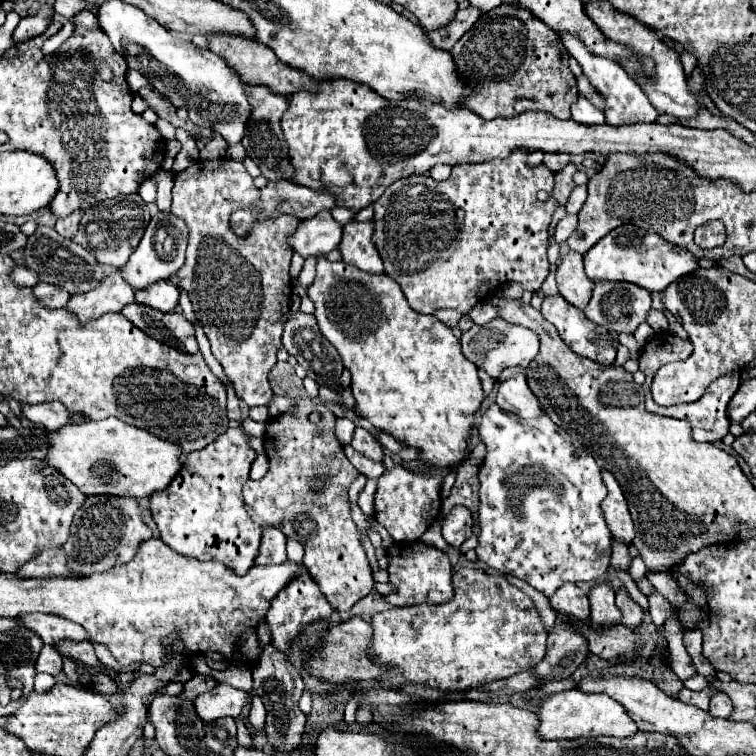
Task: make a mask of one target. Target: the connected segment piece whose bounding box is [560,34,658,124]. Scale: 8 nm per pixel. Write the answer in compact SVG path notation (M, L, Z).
M560 34L560 40L564 42L566 50L578 60L578 64L582 66L584 76L588 78L588 82L592 84L592 88L604 98L604 114L606 114L606 122L608 124L656 122L656 118L658 118L656 108L650 104L650 100L644 94L644 90L626 74L626 70L618 62L606 60L606 58L598 58L598 56L590 54L586 50L586 46L582 46L582 42L578 42L578 38L572 38L570 34Z

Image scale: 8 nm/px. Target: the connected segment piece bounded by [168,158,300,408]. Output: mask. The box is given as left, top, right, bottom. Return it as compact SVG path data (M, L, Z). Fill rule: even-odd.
M218 158L218 160L198 160L184 172L174 174L172 188L172 212L178 218L186 220L190 226L190 242L186 250L184 266L168 278L174 286L188 292L188 298L194 306L196 318L202 324L206 338L210 340L212 354L222 364L226 376L232 380L236 388L236 396L252 406L266 406L272 400L272 390L268 384L268 372L276 364L276 354L282 348L282 332L288 320L288 304L292 296L292 280L288 274L292 250L288 246L288 236L300 224L298 218L282 216L268 218L254 226L252 234L246 238L234 236L230 230L230 214L238 208L252 208L254 200L258 200L258 188L252 182L252 176L246 172L242 162Z

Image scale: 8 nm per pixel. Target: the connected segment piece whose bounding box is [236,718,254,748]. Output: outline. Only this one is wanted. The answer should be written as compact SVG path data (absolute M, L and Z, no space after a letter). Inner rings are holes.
M236 718L236 722L238 722L238 744L240 744L242 748L254 748L252 736L250 736L248 728L244 726L244 722L242 722L240 718Z

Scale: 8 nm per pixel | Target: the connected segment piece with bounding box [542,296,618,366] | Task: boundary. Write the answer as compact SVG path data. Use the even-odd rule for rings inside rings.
M548 296L542 302L542 316L552 322L558 330L558 334L562 336L562 340L580 356L590 358L602 366L610 366L616 358L616 348L618 348L618 334L614 334L612 330L606 330L604 326L598 326L594 322L590 322L584 312L580 308L574 308L572 304L568 304L562 296Z

